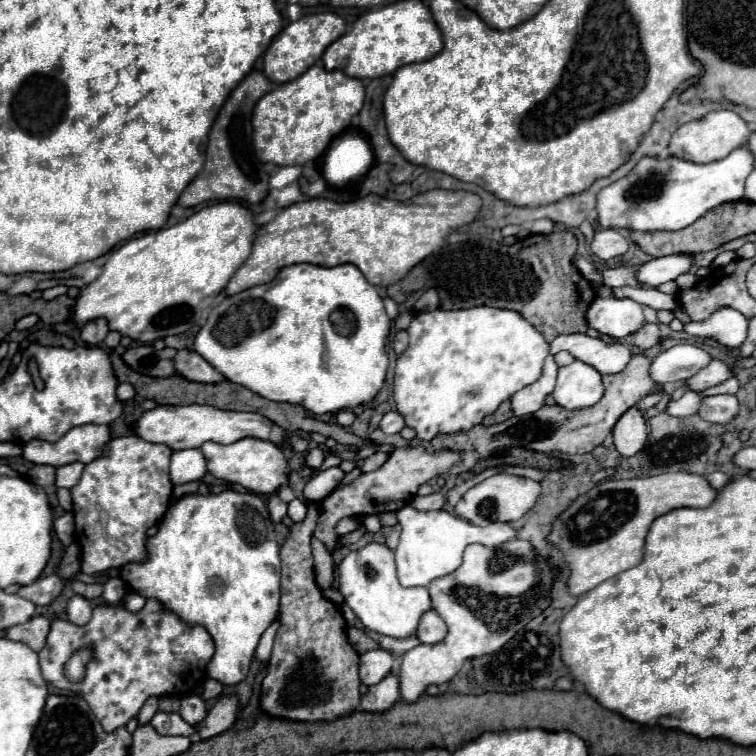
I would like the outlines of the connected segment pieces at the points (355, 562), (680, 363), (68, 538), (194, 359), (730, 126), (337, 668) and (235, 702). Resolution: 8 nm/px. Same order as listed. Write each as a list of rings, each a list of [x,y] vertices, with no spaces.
[[[367,543],[365,547],[351,551],[337,565],[339,591],[345,603],[355,611],[365,627],[389,637],[409,637],[415,633],[421,615],[431,609],[427,587],[401,587],[395,575],[395,555],[383,543]]]
[[[691,343],[675,345],[653,359],[651,377],[661,385],[669,381],[687,381],[709,361],[711,361],[711,355],[697,345],[691,345]]]
[[[65,513],[65,515],[57,517],[55,523],[53,523],[53,529],[55,529],[59,541],[65,547],[73,543],[73,539],[75,539],[75,521],[73,521],[73,515],[71,513]]]
[[[187,349],[179,351],[175,357],[175,367],[189,381],[199,381],[199,383],[221,383],[221,381],[225,381],[225,377],[195,351],[187,351]]]
[[[721,109],[721,111],[711,111],[701,119],[689,121],[685,125],[681,125],[673,135],[671,135],[671,143],[669,143],[669,153],[693,163],[711,163],[717,159],[727,157],[733,149],[747,145],[749,141],[749,127],[747,123],[729,109]]]
[[[317,503],[309,505],[307,517],[301,523],[295,523],[289,531],[285,545],[281,547],[281,627],[275,637],[273,653],[269,659],[269,671],[263,679],[261,707],[273,717],[291,719],[291,721],[333,721],[337,717],[349,715],[359,707],[359,655],[347,641],[347,623],[337,605],[327,601],[319,591],[313,575],[313,555],[309,547],[309,533],[315,531],[321,507]]]
[[[223,695],[215,707],[209,711],[207,719],[197,725],[197,737],[199,739],[209,739],[215,737],[223,731],[227,731],[235,719],[237,719],[237,709],[239,709],[239,697],[237,695]]]

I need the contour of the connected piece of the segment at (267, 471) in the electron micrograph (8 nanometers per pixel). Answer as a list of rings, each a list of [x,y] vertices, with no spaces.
[[[241,439],[235,441],[231,445],[221,445],[221,443],[203,443],[201,453],[207,459],[207,471],[227,483],[233,485],[241,485],[247,491],[253,493],[263,493],[263,495],[273,495],[277,493],[277,489],[287,483],[287,475],[289,475],[289,465],[287,459],[283,455],[283,451],[269,441],[261,441],[261,439]]]

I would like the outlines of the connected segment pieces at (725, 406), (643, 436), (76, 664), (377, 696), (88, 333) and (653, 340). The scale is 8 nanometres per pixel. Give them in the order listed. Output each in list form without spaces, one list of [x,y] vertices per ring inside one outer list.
[[[713,395],[703,397],[697,415],[711,423],[729,423],[739,411],[739,401],[735,395]]]
[[[631,407],[613,427],[613,445],[623,457],[631,457],[643,449],[647,441],[647,423],[643,413]]]
[[[81,649],[71,655],[71,659],[65,663],[65,675],[71,681],[81,681],[85,675],[85,663],[91,659],[91,649]]]
[[[391,673],[387,675],[387,679],[381,679],[377,685],[369,687],[369,691],[361,697],[361,709],[363,711],[387,711],[399,699],[401,699],[399,677],[397,673]]]
[[[93,319],[89,323],[83,325],[81,329],[81,339],[87,343],[87,345],[99,345],[103,343],[105,335],[109,333],[109,327],[107,327],[107,319]]]
[[[645,323],[639,331],[635,331],[633,335],[629,335],[625,341],[631,343],[631,345],[637,345],[639,349],[645,351],[645,349],[649,349],[649,347],[653,347],[653,345],[657,345],[661,341],[659,327],[655,323]]]

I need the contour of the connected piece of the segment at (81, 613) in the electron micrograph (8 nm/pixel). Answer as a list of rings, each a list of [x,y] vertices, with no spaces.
[[[73,595],[69,601],[67,601],[67,617],[71,623],[75,625],[85,625],[89,619],[91,619],[91,605],[85,597],[81,595]]]

